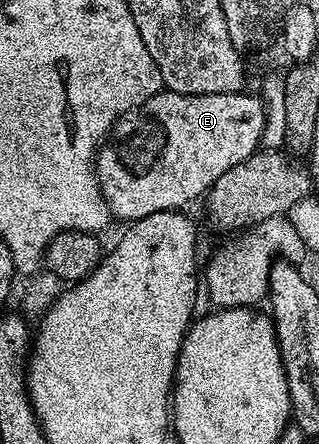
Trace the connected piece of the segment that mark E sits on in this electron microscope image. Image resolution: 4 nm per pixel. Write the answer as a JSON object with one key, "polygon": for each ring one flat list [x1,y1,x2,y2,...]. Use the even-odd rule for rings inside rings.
{"polygon":[[157,91,153,97,145,97,140,104,133,108,132,112,124,114,119,121,112,127,110,136,101,144,94,162,96,177,100,180,100,190,108,204,108,212,113,218,121,217,124,223,131,223,138,219,146,219,146,215,154,215,155,213,171,213,173,211,183,210,184,205,188,205,191,201,196,201,205,196,211,189,214,182,222,179,222,175,226,175,226,171,230,171,230,167,238,167,238,163,242,163,246,159,250,159,261,148,263,139,263,129,266,123,264,103,259,96,251,97,248,91,239,93,215,93,214,95,202,95,195,97,194,95,186,95,185,93,174,93,171,91]]}

